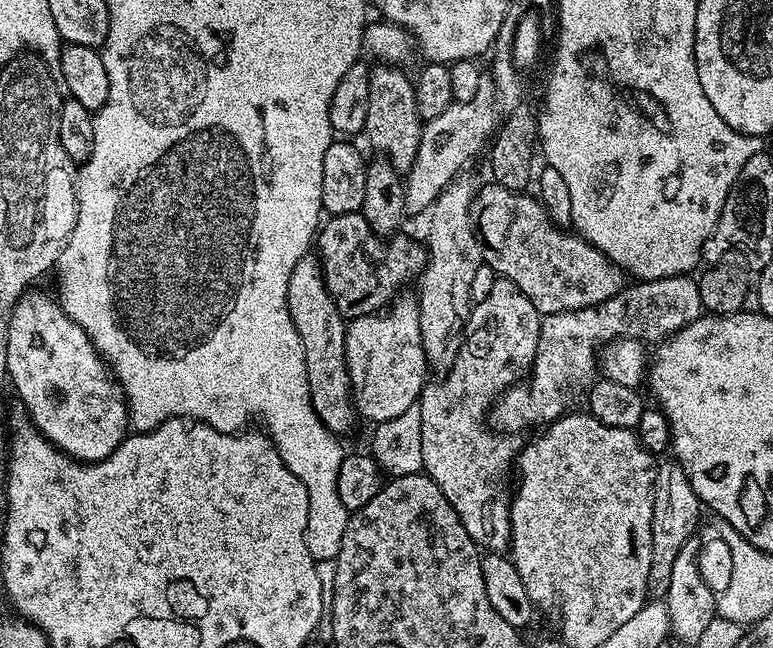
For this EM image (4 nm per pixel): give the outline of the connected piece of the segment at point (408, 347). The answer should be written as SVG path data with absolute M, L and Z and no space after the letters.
M401 294L391 307L379 314L349 319L344 345L352 403L363 419L365 416L379 425L419 401L430 369L420 333L420 301L415 295Z

